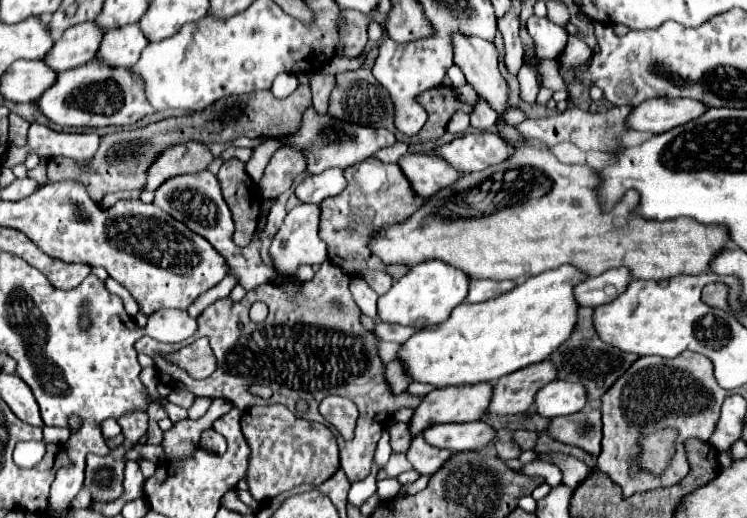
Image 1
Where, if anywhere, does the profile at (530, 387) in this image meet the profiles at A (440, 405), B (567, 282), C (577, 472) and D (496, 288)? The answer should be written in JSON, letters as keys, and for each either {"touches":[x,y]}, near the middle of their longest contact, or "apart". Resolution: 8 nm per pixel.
{"A":{"touches":[489,399]},"B":{"touches":[519,368]},"C":"apart","D":"apart"}

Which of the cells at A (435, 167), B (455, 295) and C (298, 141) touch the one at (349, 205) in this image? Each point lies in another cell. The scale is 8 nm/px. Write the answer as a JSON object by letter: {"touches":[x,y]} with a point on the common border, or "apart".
{"A":{"touches":[408,182]},"B":{"touches":[403,275]},"C":{"touches":[358,162]}}

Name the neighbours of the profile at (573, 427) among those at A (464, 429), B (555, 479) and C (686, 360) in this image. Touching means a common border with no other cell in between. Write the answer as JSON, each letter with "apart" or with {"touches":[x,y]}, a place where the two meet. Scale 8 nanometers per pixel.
{"A":"apart","B":"apart","C":{"touches":[602,432]}}

